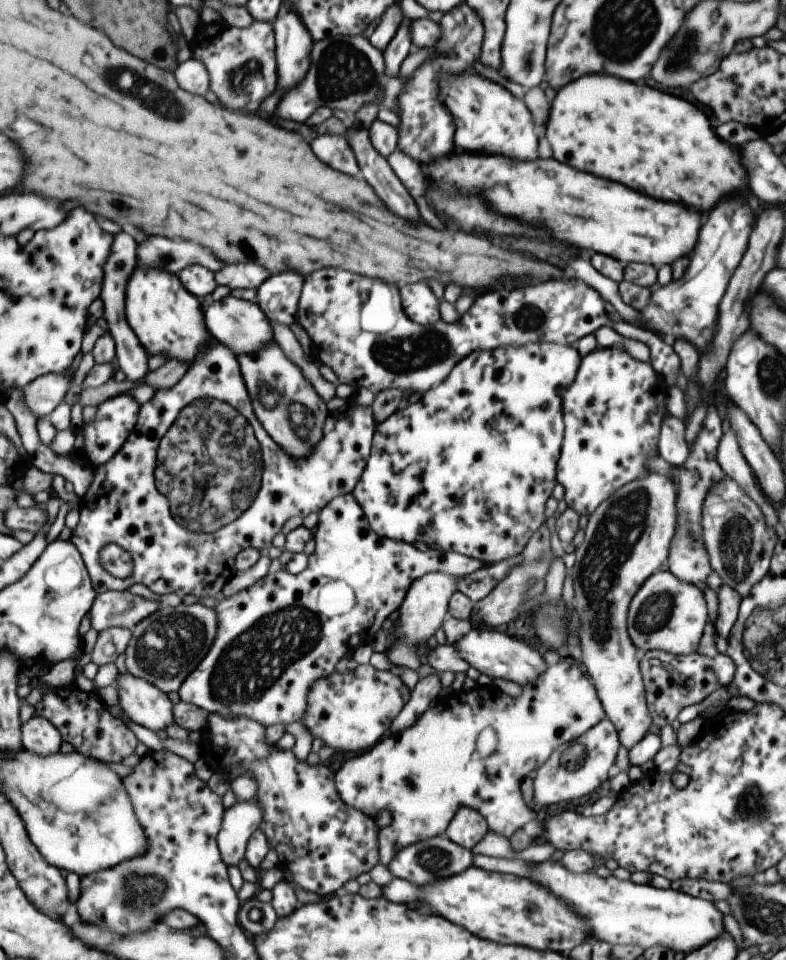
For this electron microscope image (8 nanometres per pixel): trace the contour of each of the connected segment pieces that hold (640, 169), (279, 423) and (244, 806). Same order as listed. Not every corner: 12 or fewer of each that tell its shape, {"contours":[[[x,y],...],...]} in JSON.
{"contours":[[[613,76],[556,92],[557,162],[703,212],[745,188],[681,98]],[[274,341],[237,356],[253,414],[288,456],[321,440],[326,403]],[[255,800],[224,810],[216,846],[223,863],[244,859],[262,809]]]}

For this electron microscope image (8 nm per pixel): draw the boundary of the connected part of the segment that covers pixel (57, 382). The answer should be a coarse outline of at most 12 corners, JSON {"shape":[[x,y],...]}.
{"shape":[[48,373],[24,385],[36,420],[64,400],[72,375]]}

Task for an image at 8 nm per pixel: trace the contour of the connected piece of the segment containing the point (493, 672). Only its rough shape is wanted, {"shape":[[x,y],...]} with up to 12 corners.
{"shape":[[472,625],[451,644],[491,679],[529,685],[547,666],[537,650]]}

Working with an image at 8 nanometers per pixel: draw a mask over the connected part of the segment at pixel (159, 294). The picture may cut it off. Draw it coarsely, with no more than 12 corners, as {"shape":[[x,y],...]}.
{"shape":[[137,267],[125,321],[148,356],[203,350],[201,300],[163,268]]}

